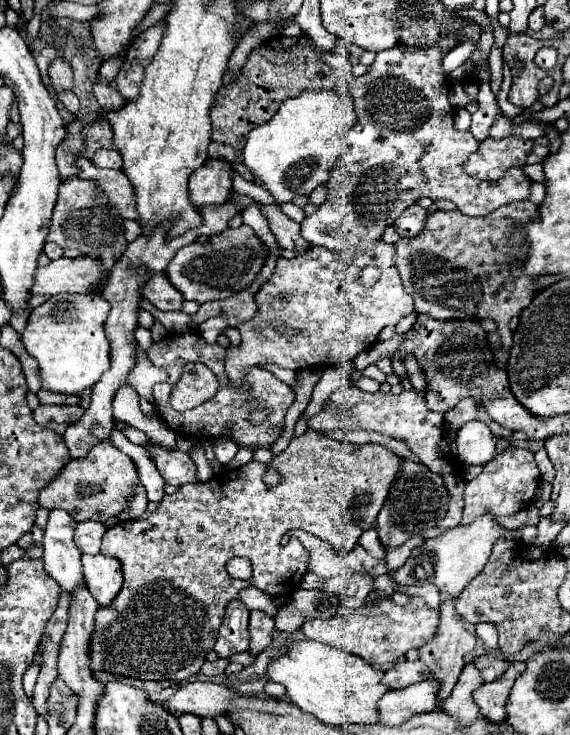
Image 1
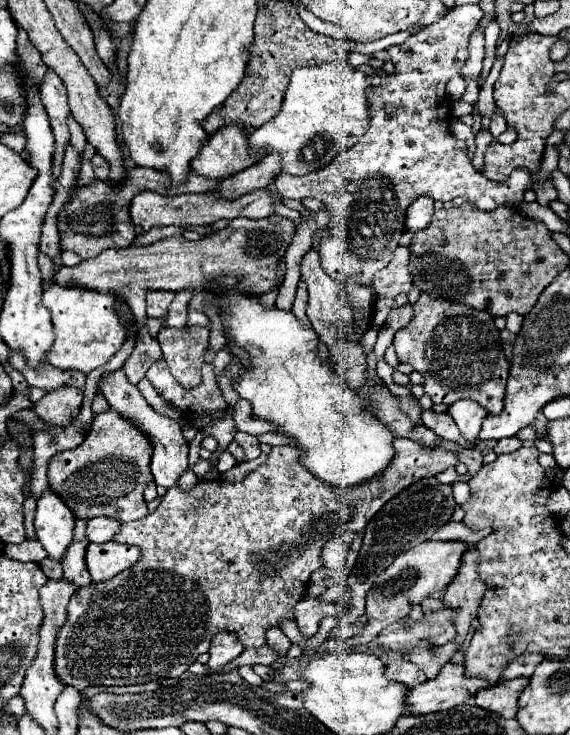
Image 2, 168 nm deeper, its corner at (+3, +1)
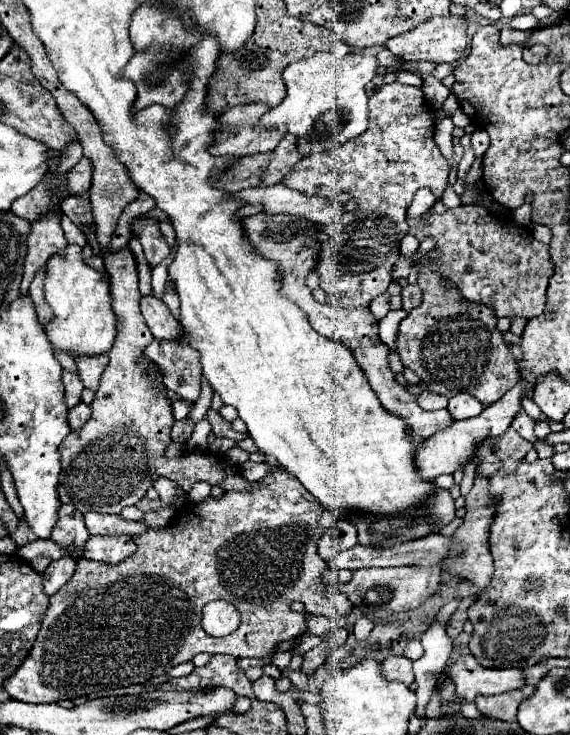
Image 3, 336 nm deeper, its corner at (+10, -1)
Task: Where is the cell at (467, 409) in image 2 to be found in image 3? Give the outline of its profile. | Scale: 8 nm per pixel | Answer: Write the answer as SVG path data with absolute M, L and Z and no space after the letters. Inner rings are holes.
M458 394L458 396L450 398L448 410L450 410L452 418L466 420L470 416L478 416L484 410L484 406L474 396L470 396L470 394Z

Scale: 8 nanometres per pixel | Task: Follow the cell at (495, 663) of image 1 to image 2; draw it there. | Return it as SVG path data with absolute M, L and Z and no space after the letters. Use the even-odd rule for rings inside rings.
M525 654L525 656L517 656L513 660L509 660L509 664L505 666L505 670L501 672L501 680L511 680L517 676L531 676L535 666L543 660L545 656L541 654Z

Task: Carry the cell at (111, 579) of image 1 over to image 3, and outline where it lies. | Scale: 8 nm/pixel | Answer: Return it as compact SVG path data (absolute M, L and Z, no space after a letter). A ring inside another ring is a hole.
M128 534L90 536L84 546L84 558L106 564L118 564L124 558L132 556L134 552L136 552L136 544Z

